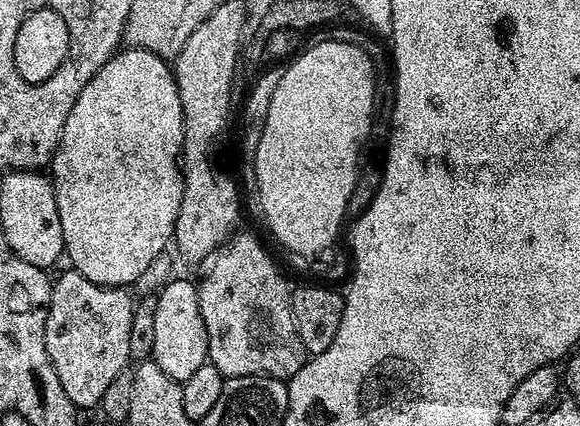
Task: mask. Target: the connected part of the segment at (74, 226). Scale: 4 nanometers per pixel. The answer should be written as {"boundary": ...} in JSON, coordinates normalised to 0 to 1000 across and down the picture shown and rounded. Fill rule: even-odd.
{"boundary":[[[240,110],[205,117],[178,153],[174,162],[145,200],[138,228],[131,228],[131,246],[124,246],[124,265],[117,265],[117,284],[110,284],[107,319],[100,345],[93,352],[90,394],[90,427],[97,453],[97,481],[103,491],[103,538],[110,538],[110,599],[122,608],[126,634],[136,636],[152,660],[171,664],[174,674],[222,676],[269,613],[269,603],[279,589],[295,577],[300,556],[303,509],[310,500],[310,472],[314,469],[314,394],[310,366],[314,362],[314,249],[310,246],[310,218],[300,188],[295,150],[278,138],[269,124],[250,120]]]}

